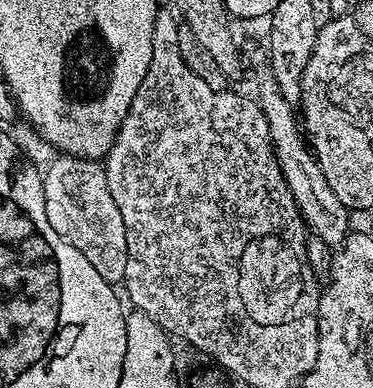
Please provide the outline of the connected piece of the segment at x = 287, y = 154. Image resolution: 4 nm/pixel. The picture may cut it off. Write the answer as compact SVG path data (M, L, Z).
M262 63L258 69L256 100L260 111L264 111L264 119L268 119L268 131L274 143L274 154L280 163L280 171L296 199L307 228L331 247L342 245L352 232L351 210L347 209L344 203L340 203L340 198L333 193L332 187L328 187L328 179L324 179L320 163L314 157L313 148L300 128L299 114L295 106L290 105L281 95L279 84L266 63Z

